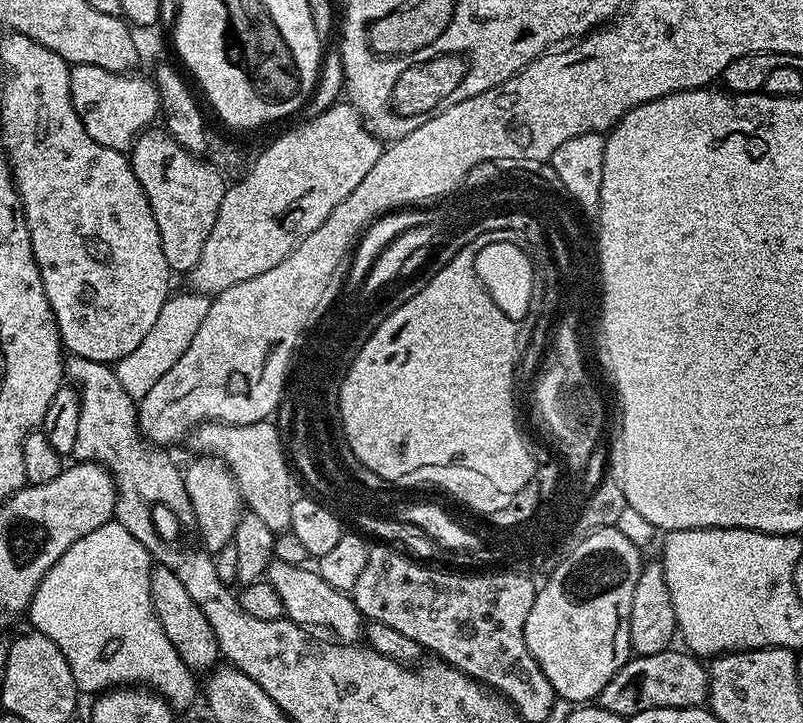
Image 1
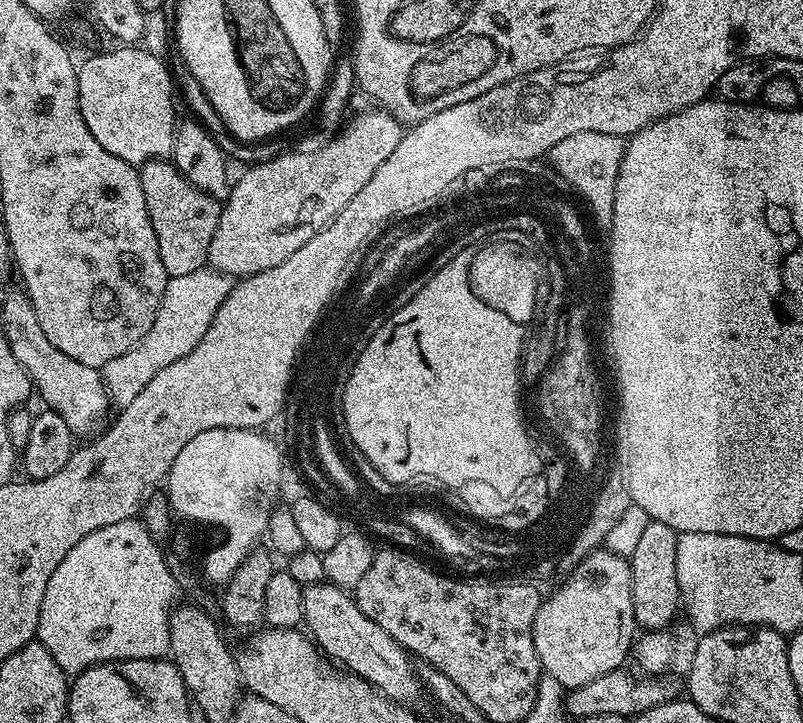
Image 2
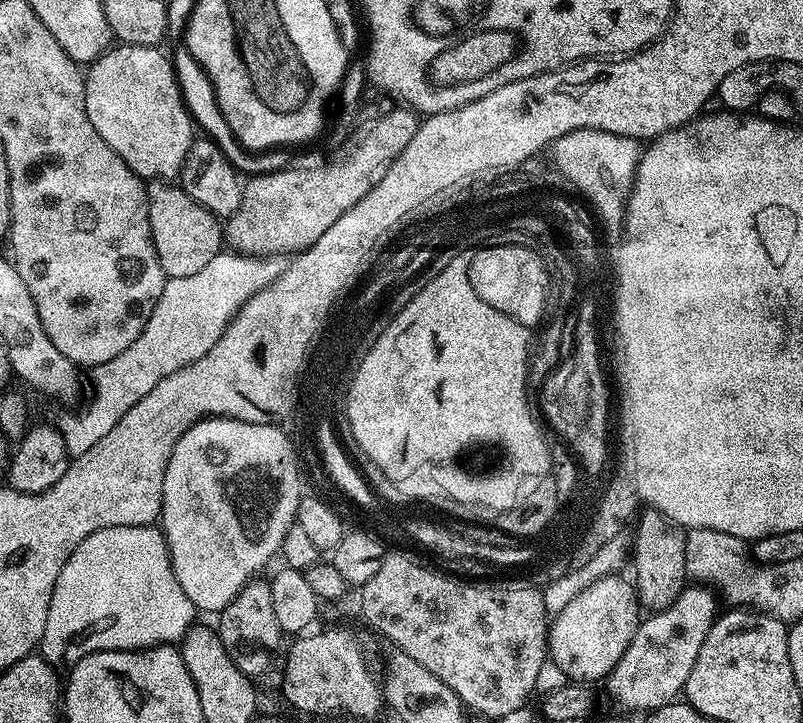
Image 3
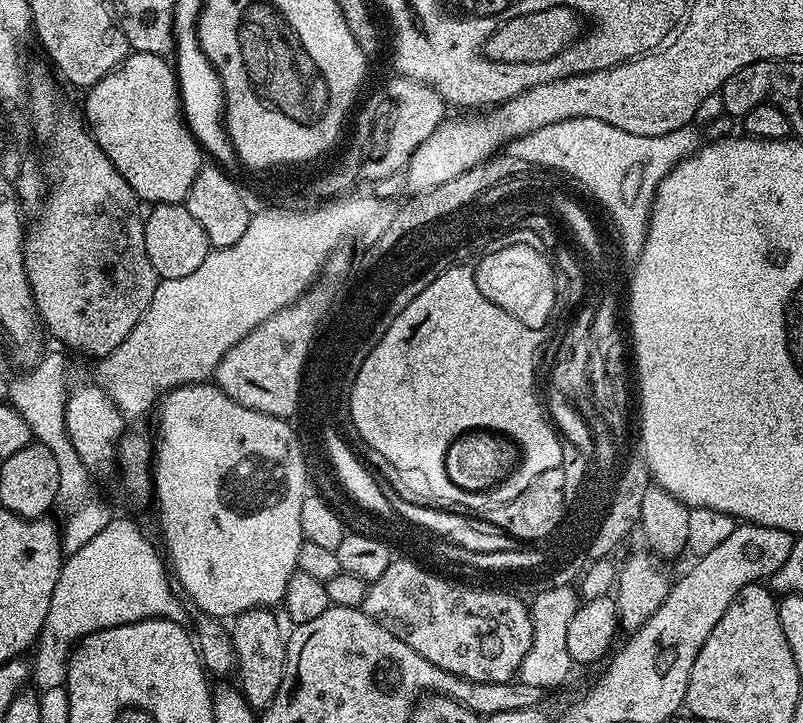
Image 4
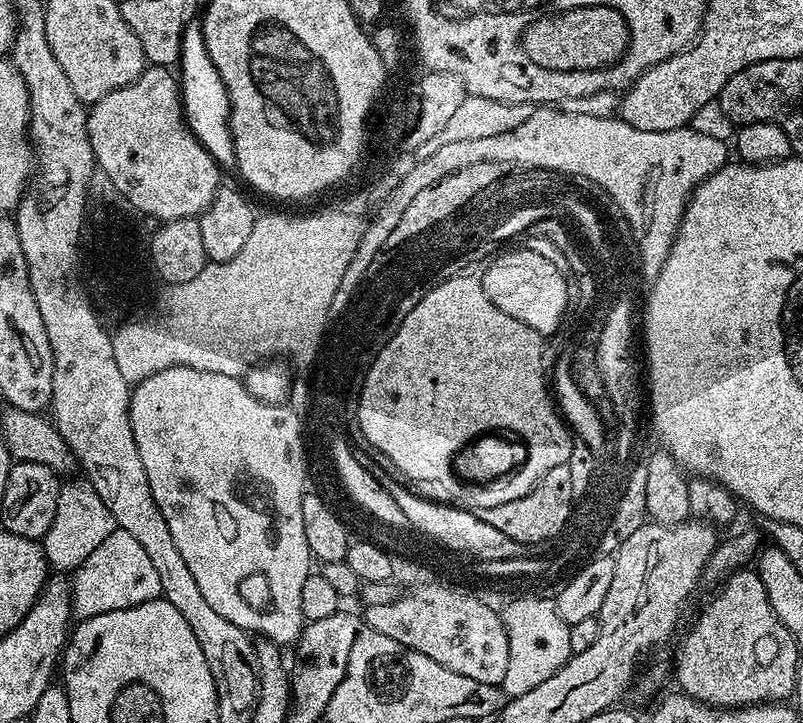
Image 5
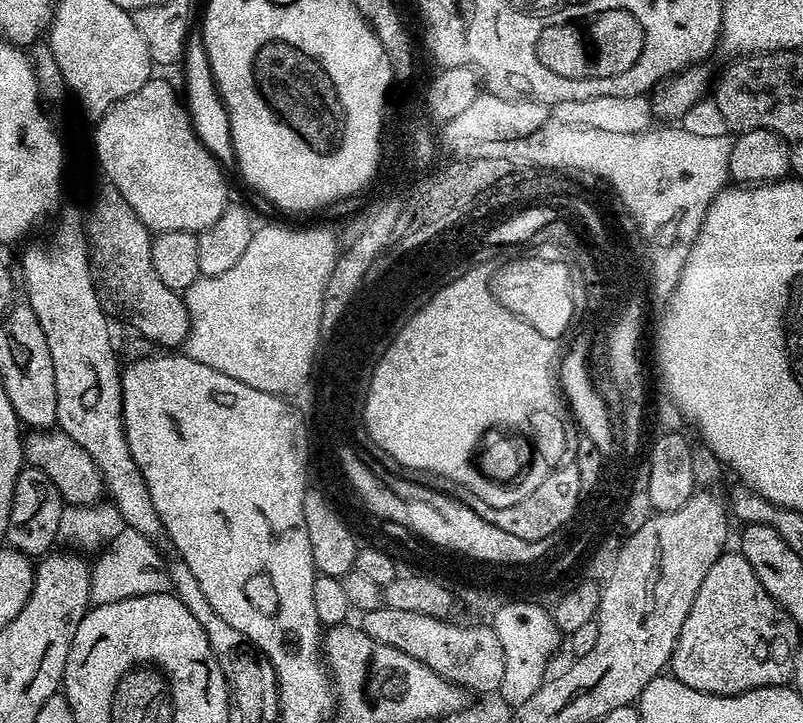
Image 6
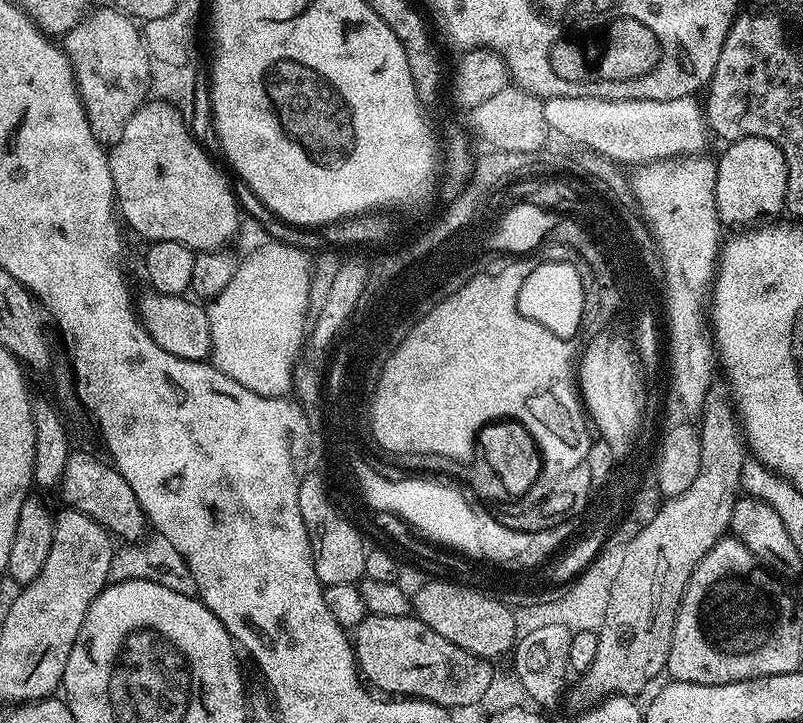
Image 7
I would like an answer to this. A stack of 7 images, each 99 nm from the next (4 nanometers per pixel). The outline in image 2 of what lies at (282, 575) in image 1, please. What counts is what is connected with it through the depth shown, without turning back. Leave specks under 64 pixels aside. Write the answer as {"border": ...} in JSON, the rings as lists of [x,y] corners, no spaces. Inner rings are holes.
{"border":[[[327,582],[307,585],[304,590],[303,623],[306,628],[308,624],[309,629],[307,628],[307,631],[314,637],[315,643],[325,657],[331,658],[337,665],[343,666],[347,671],[370,682],[389,700],[395,700],[398,704],[408,706],[413,703],[411,700],[418,699],[422,694],[413,657],[405,651],[399,642],[390,638],[390,634],[386,634],[386,630],[382,630],[382,626],[378,626],[378,622],[370,622],[370,618],[366,618],[366,614],[362,614],[362,610],[356,605],[355,599],[345,589]]]}

